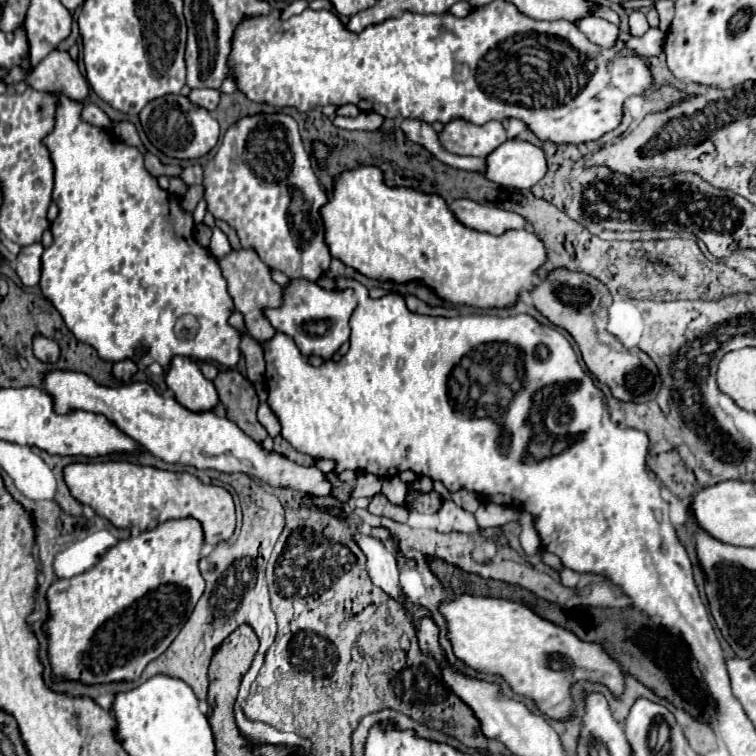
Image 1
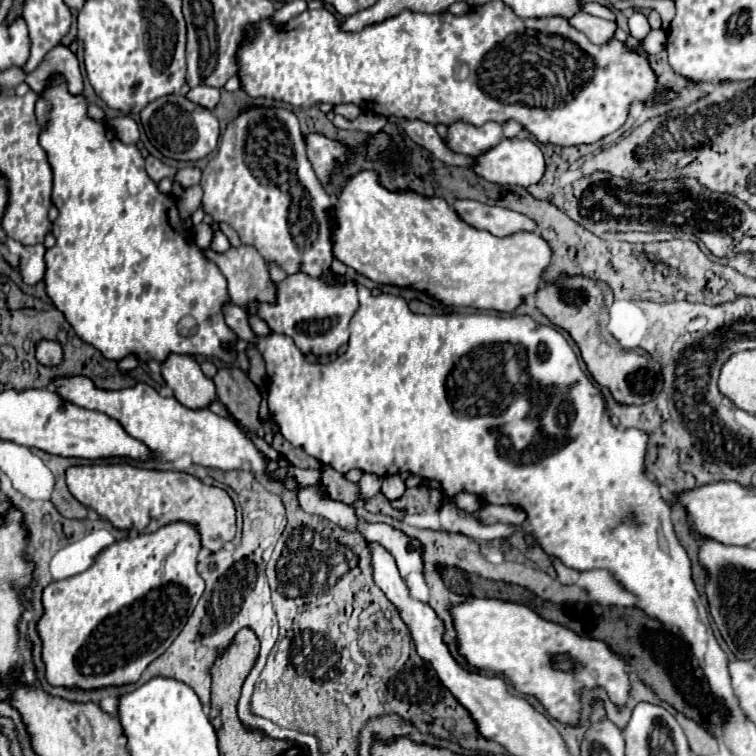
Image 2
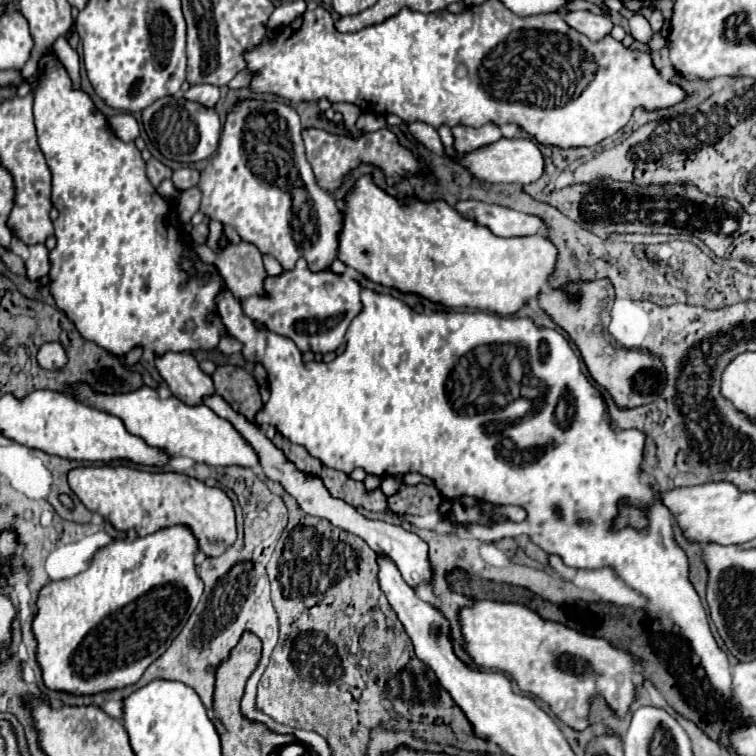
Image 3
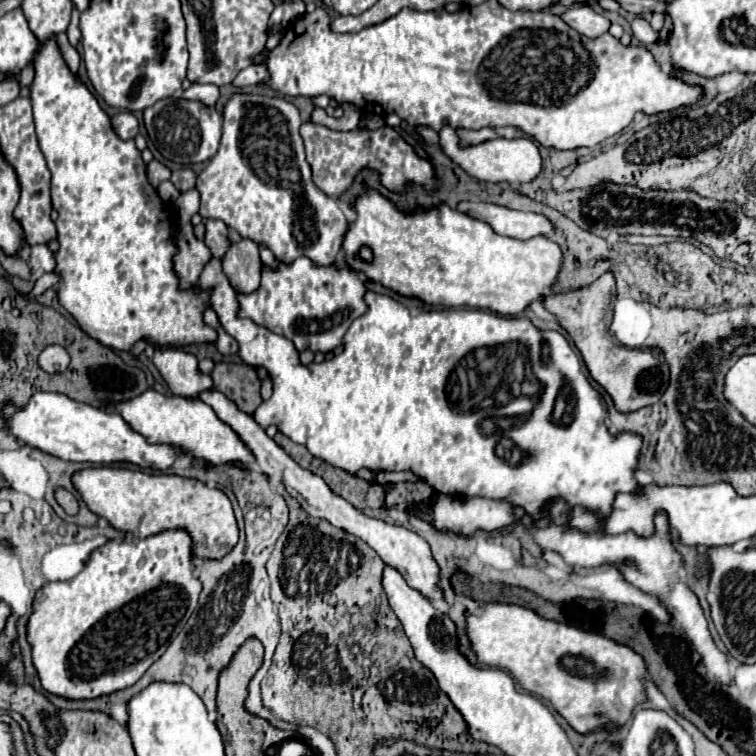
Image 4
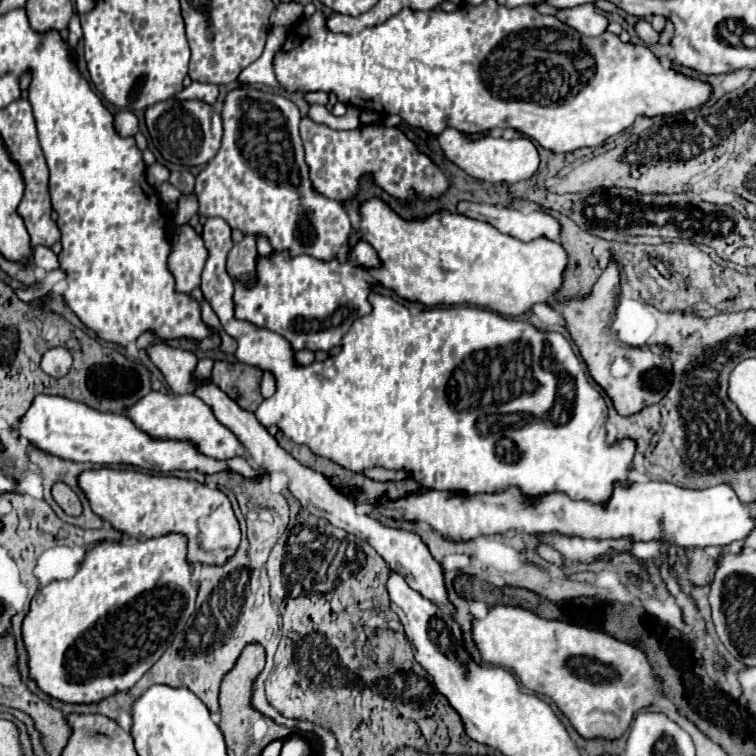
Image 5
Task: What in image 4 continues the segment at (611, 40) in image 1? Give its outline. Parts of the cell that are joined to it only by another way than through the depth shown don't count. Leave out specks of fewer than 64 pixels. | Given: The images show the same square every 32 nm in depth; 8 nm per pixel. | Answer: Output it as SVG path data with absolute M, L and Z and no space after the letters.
M584 6L584 8L576 8L576 10L566 10L562 14L562 20L574 28L576 32L588 36L588 38L600 38L602 34L606 34L610 30L610 20L602 14L598 14L592 6Z

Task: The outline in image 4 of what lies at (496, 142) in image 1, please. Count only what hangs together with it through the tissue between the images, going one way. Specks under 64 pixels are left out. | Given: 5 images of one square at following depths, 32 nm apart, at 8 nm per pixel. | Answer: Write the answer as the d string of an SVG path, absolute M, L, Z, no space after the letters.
M490 126L480 128L480 130L456 128L456 134L458 134L458 140L460 140L460 146L476 146L476 144L482 144L482 142L498 138L496 128L490 128Z

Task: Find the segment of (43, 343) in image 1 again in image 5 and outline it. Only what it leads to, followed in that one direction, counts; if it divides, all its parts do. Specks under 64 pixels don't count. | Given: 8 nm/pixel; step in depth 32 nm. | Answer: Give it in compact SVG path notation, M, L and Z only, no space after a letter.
M50 348L44 352L42 360L40 360L40 368L44 372L48 372L50 376L64 376L64 372L68 372L68 368L72 368L72 356L66 348Z

